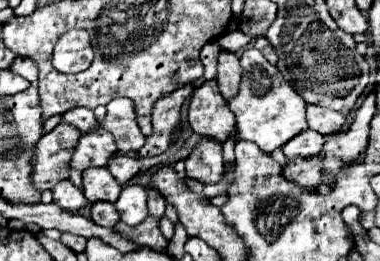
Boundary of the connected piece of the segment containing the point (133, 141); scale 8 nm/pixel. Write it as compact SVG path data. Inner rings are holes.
M115 98L107 104L107 116L99 122L99 128L109 130L117 142L121 142L121 152L137 152L145 144L145 136L137 126L137 112L129 98Z

